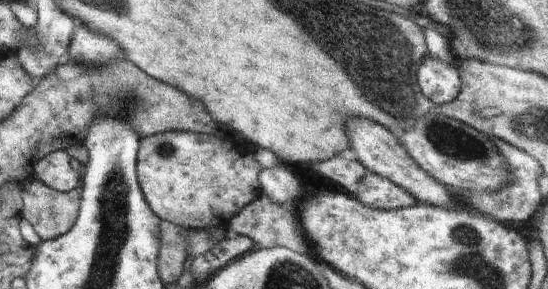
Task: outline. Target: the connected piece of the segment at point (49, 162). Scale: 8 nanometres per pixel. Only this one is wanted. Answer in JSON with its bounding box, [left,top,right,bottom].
[33,150,81,192]

